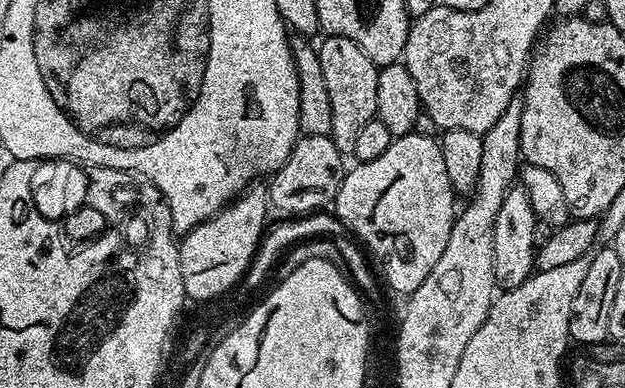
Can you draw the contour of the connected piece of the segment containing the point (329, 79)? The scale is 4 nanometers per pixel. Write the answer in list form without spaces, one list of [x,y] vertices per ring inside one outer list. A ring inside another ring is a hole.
[[[330,35],[322,39],[323,42],[318,42],[317,52],[321,59],[321,71],[325,75],[325,88],[329,90],[329,107],[333,107],[329,136],[339,153],[351,155],[353,146],[357,144],[357,135],[364,129],[365,123],[377,117],[377,75],[380,66],[375,65],[353,39]]]

